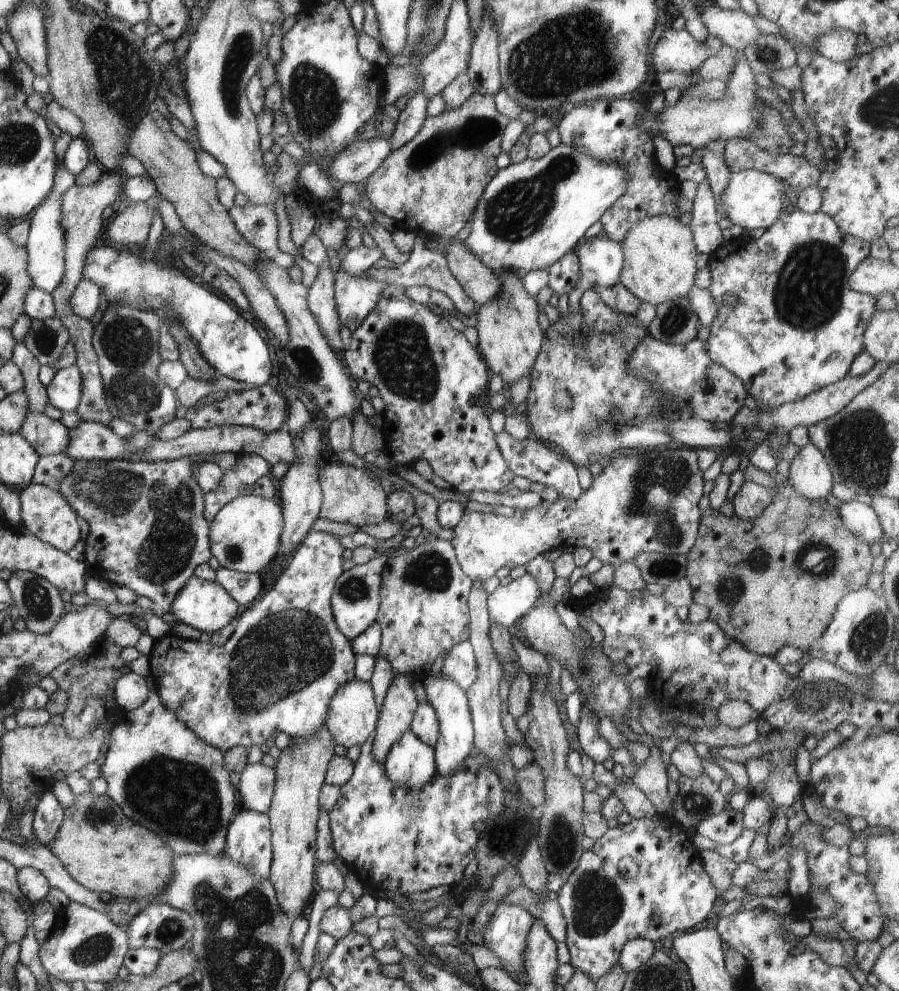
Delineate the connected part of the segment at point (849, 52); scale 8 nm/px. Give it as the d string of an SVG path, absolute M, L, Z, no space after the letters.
M832 29L818 38L818 54L830 60L844 62L858 55L858 35L846 29Z

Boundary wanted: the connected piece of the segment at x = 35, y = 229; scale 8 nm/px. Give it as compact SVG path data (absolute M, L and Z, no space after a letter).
M59 164L55 176L55 188L30 217L30 228L24 244L27 250L27 271L32 278L33 286L50 294L59 287L65 277L65 234L61 227L61 198L74 184L75 174L63 164Z

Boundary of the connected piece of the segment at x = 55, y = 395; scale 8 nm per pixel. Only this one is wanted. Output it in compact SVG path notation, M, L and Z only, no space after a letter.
M76 364L57 370L46 387L47 397L62 412L72 412L79 406L83 392L83 375Z

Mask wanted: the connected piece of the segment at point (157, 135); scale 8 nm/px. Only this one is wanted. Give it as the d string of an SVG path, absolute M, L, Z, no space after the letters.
M154 109L150 110L148 114L144 115L139 120L137 127L131 134L130 142L128 142L128 154L138 158L147 170L147 175L155 182L157 192L161 197L166 198L168 202L172 202L182 225L189 234L192 234L196 239L207 244L211 249L218 251L221 255L229 256L232 259L238 259L247 267L250 267L254 272L259 263L259 254L261 253L255 246L252 246L245 238L238 232L235 224L232 222L228 209L220 204L216 183L217 179L206 176L198 166L196 150L186 141L180 140L179 136L173 132L170 121Z

